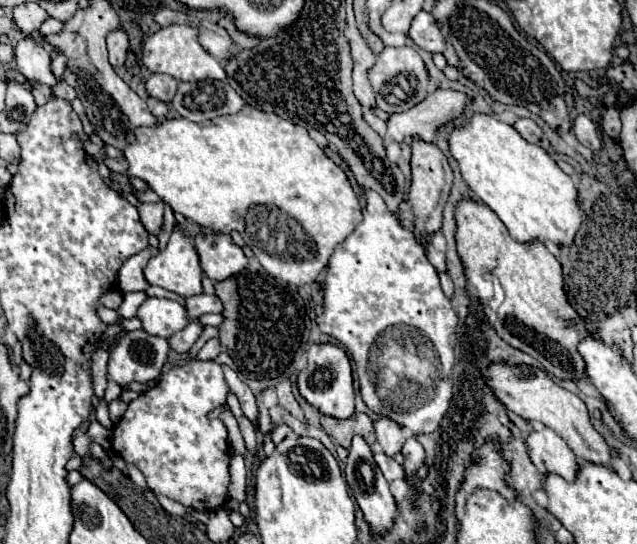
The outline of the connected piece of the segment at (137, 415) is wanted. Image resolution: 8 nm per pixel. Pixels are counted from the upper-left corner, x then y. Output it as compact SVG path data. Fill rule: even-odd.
M191 359L185 365L165 371L153 387L139 393L139 397L129 403L123 419L113 427L113 451L119 453L127 463L141 469L153 493L161 493L197 511L215 511L223 507L227 501L229 461L233 453L227 443L225 423L209 417L209 413L217 407L227 407L227 393L229 385L217 361Z

